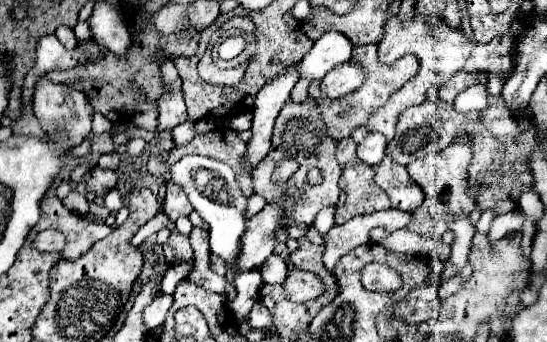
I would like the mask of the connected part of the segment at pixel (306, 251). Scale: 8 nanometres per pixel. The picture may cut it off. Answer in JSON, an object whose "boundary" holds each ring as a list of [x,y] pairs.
{"boundary":[[[305,236],[299,238],[299,248],[291,254],[291,264],[297,266],[297,268],[303,268],[303,270],[311,270],[315,272],[317,276],[321,276],[325,282],[327,280],[333,280],[333,272],[329,272],[323,264],[323,250],[325,246],[315,246],[311,244]]]}

